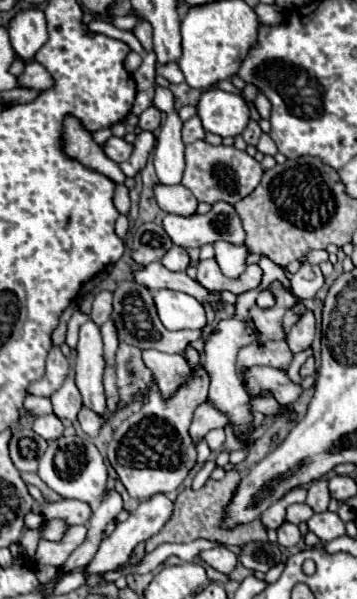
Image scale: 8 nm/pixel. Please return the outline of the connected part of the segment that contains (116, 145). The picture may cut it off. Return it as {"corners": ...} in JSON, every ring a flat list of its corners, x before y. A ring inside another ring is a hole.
{"corners":[[111,137,111,139,107,141,107,145,103,147,103,151,105,151,113,161,123,163,123,161,127,161,127,159,131,157,131,153,133,153,133,145,127,143,125,139]]}

